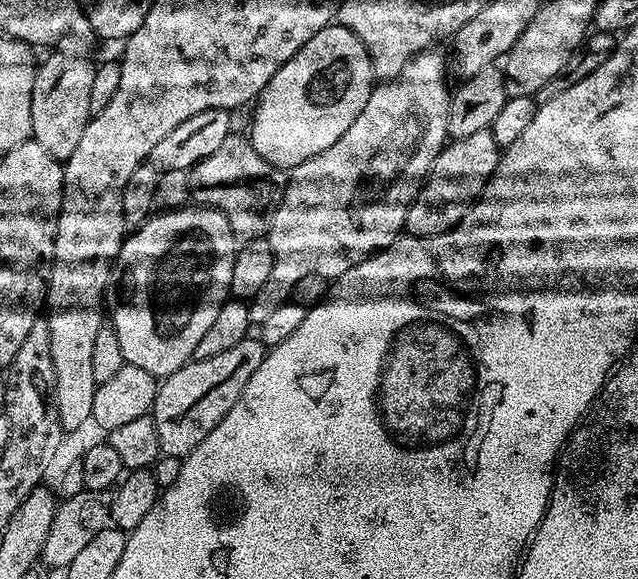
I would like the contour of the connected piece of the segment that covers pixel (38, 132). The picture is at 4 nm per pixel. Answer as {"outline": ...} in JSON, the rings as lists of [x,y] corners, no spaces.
{"outline":[[[55,49],[50,52],[47,60],[40,62],[35,69],[33,81],[33,97],[31,98],[31,133],[44,147],[46,152],[60,161],[66,161],[81,142],[81,133],[85,133],[85,125],[90,121],[93,112],[89,109],[89,89],[93,85],[94,62],[90,63],[83,55],[70,55],[67,51]]]}

